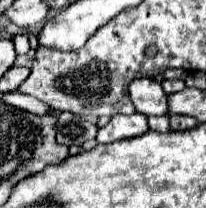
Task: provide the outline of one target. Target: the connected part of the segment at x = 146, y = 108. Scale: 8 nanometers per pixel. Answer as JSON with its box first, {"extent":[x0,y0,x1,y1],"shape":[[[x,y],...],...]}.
{"extent":[129,78,167,116],"shape":[[[153,78],[133,80],[129,86],[129,96],[135,104],[135,110],[145,116],[165,116],[167,114],[167,94],[161,84]]]}

